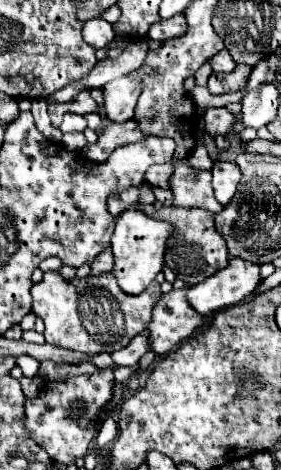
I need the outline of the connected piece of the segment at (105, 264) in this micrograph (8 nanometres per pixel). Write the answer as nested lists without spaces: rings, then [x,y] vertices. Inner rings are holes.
[[[105,249],[103,253],[99,253],[99,257],[95,257],[95,261],[91,263],[91,275],[99,275],[105,271],[113,269],[113,257],[111,257],[111,249]]]

